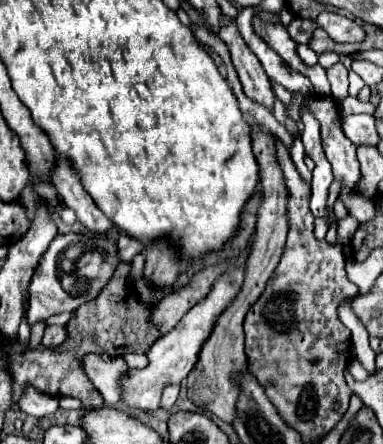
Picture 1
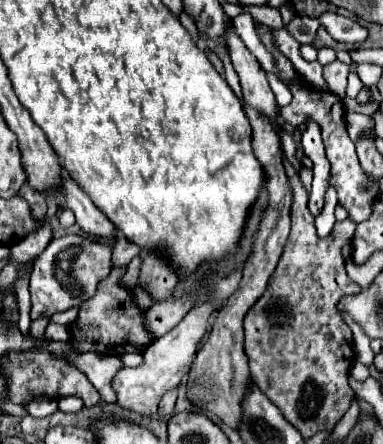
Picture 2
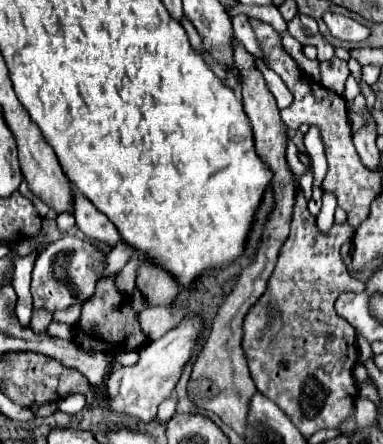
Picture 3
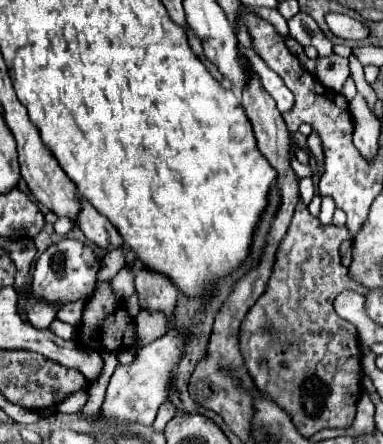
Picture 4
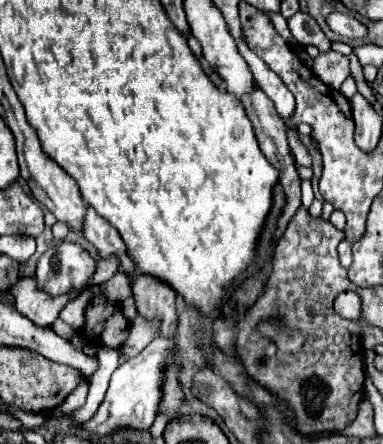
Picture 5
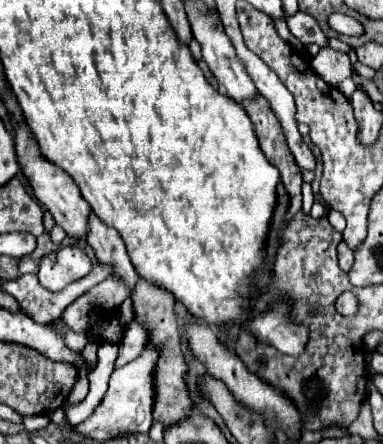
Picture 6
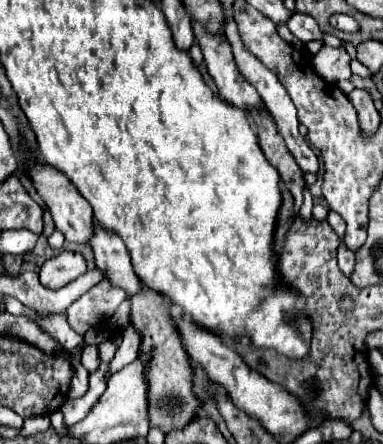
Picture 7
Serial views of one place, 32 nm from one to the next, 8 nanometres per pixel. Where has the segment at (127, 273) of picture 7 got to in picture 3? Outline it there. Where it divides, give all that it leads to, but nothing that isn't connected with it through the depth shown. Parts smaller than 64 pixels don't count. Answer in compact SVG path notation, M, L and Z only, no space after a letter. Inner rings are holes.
M72 186L72 208L76 216L76 226L86 236L116 246L116 242L120 240L116 226L112 226L112 222L102 212L98 212L96 206L76 186Z

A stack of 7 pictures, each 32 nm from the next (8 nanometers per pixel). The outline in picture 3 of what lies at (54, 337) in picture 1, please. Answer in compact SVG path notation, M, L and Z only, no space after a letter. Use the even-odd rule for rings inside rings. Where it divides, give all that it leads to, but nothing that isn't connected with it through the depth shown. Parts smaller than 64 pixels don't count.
M52 321L47 328L47 332L54 337L71 340L73 327L64 323Z

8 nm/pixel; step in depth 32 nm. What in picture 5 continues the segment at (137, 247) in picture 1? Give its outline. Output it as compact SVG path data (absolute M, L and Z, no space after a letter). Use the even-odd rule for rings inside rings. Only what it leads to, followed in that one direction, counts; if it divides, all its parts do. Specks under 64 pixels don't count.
M108 258L108 260L100 260L98 262L98 266L96 266L96 274L94 274L94 278L90 280L90 284L92 286L98 286L98 284L102 284L102 282L106 282L106 280L110 280L116 272L118 272L118 260L116 258Z

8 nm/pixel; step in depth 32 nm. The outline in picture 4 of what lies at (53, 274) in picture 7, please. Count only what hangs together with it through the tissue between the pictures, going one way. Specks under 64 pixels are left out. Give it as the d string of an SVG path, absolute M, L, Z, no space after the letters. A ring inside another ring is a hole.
M62 238L60 242L52 244L34 264L32 272L32 294L36 298L46 300L48 304L68 304L80 298L88 298L94 292L96 276L100 270L100 260L96 258L94 250L74 238Z

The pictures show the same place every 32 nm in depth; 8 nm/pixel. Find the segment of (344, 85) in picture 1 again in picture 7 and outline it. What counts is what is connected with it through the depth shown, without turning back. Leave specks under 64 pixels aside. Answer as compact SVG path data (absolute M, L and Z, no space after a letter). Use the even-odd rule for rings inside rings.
M322 46L320 52L312 60L312 66L328 82L346 80L346 78L352 76L352 72L350 72L350 56L342 48Z

